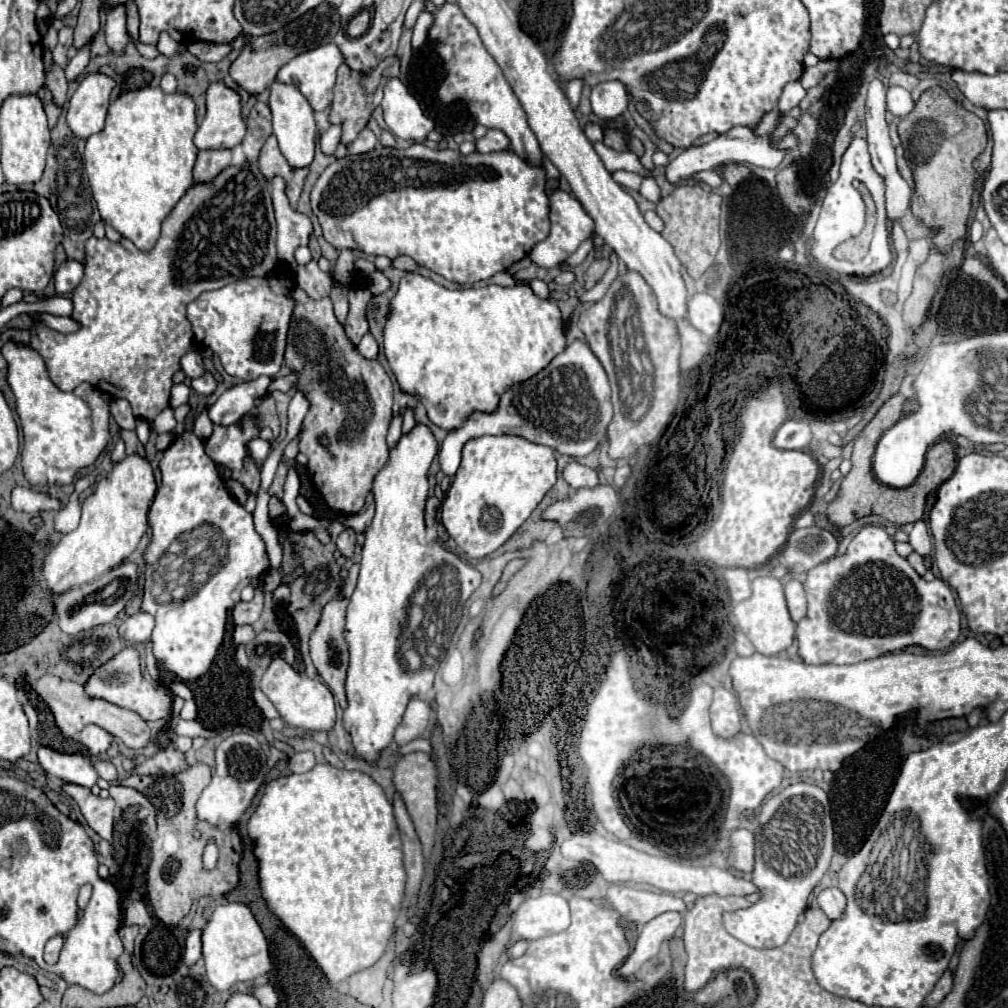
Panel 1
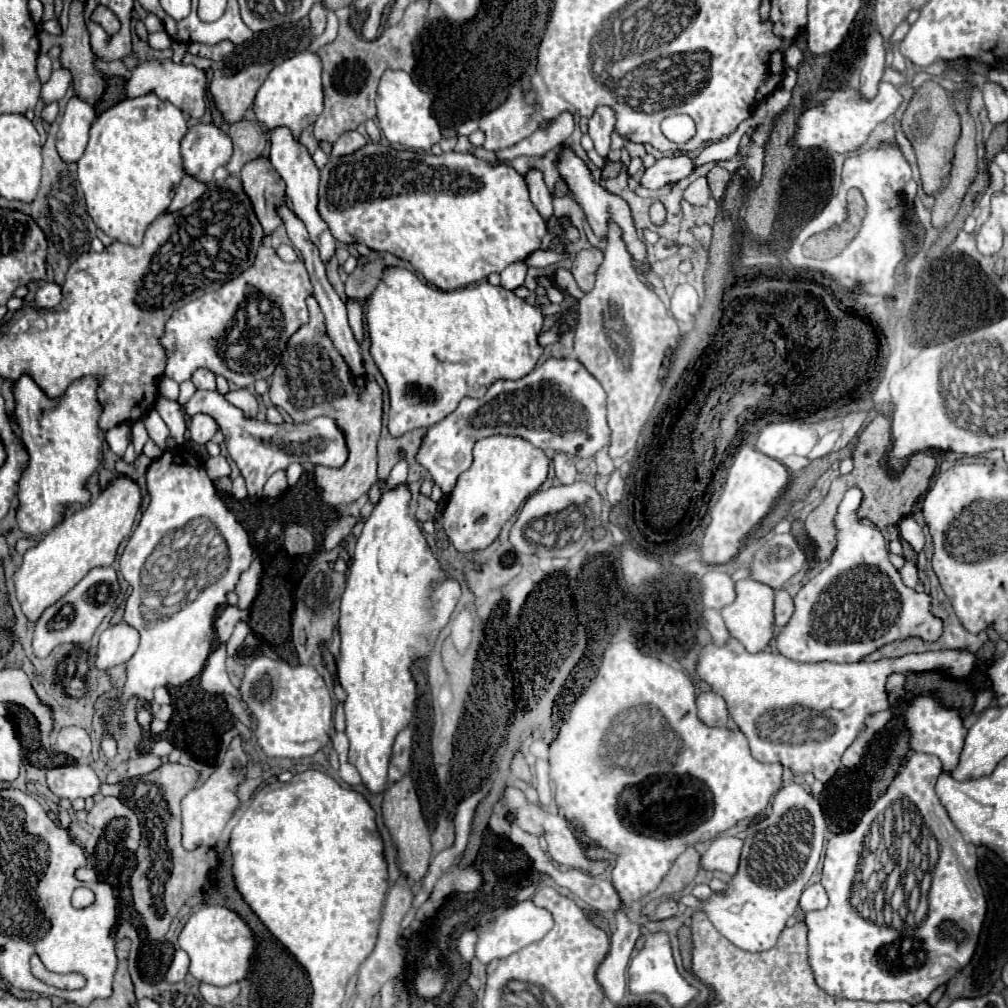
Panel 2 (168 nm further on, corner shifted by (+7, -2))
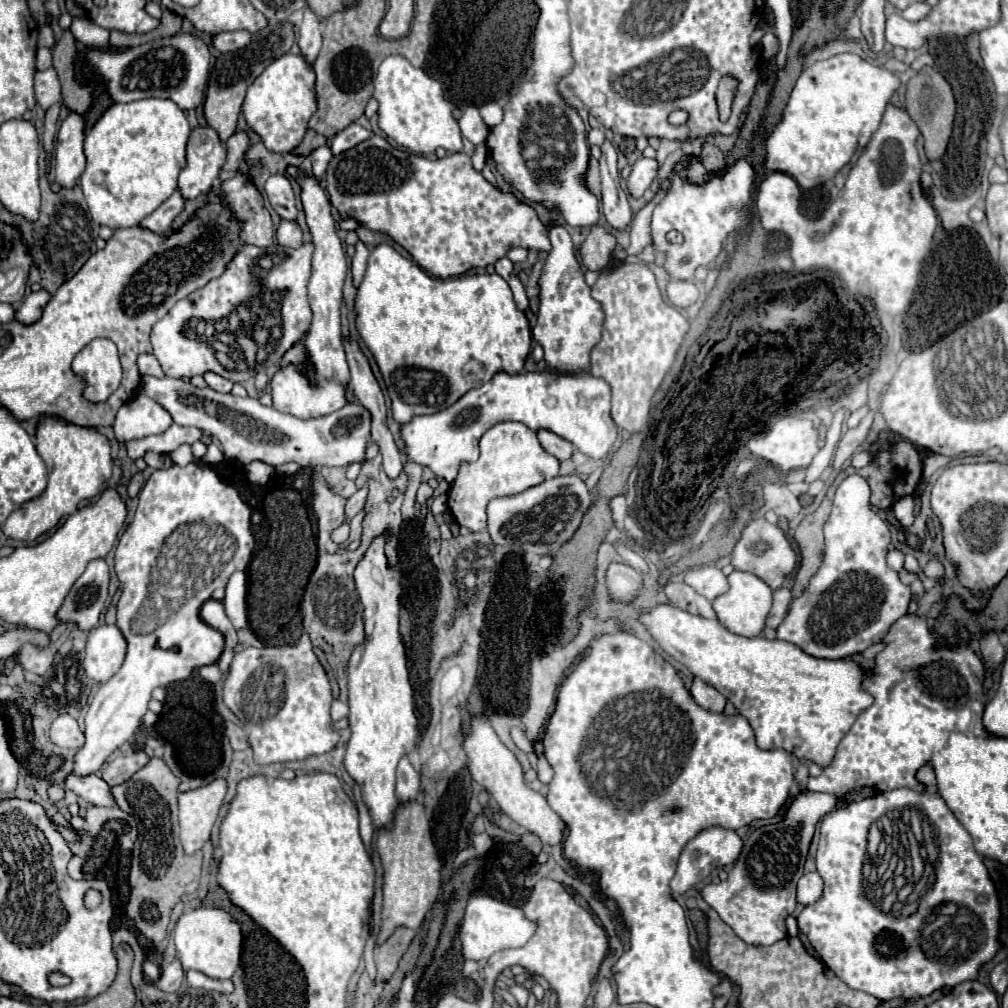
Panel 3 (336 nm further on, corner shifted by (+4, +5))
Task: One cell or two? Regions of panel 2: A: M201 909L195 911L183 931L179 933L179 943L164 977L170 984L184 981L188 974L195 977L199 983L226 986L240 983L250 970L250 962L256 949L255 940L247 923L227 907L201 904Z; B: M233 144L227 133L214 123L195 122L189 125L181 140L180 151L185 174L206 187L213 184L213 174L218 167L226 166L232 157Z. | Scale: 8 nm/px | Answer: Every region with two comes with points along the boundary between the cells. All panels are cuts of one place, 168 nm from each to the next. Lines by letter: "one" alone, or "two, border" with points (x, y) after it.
A: two, border (176, 947), (179, 947), (188, 957), (188, 973)
B: one

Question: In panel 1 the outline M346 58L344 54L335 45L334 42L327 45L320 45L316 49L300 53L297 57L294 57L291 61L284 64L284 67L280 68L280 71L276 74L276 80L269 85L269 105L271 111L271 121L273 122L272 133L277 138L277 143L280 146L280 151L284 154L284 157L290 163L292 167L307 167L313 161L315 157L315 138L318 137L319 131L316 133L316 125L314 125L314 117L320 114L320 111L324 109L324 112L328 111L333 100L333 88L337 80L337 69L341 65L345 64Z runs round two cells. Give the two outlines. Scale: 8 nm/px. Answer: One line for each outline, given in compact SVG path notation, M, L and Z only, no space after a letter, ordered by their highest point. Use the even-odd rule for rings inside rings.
M334 42L320 45L316 49L300 53L291 61L285 63L284 67L280 68L280 71L276 74L276 80L296 86L297 90L300 90L300 93L310 103L313 111L320 114L322 109L326 112L331 106L333 88L337 80L337 69L345 64L345 61L344 54Z
M275 80L269 85L268 91L270 99L267 105L269 105L273 122L272 133L277 138L280 151L292 167L309 166L315 157L315 138L319 135L319 131L316 133L316 125L314 125L316 112L313 111L310 103L300 93L300 90L297 90L296 86Z

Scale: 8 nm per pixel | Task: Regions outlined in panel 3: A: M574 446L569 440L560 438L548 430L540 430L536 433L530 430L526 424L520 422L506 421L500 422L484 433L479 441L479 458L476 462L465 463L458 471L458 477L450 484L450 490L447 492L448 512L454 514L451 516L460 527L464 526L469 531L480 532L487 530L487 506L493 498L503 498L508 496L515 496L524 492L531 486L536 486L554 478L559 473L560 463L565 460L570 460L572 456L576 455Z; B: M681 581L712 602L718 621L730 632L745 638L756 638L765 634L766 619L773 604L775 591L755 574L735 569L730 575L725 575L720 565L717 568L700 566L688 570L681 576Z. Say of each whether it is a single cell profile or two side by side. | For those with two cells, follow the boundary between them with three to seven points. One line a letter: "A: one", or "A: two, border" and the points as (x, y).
A: two, border (537, 433), (536, 437), (539, 443), (561, 462)
B: two, border (727, 575), (728, 589), (711, 601)

